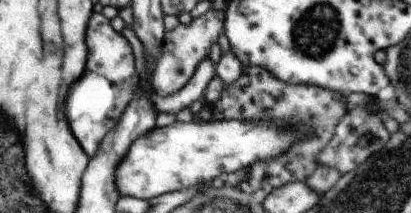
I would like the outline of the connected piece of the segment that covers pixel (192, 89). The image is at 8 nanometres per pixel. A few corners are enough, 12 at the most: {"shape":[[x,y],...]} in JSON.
{"shape":[[210,57],[198,63],[180,92],[162,97],[150,93],[158,113],[188,109],[204,95],[215,75]]}

